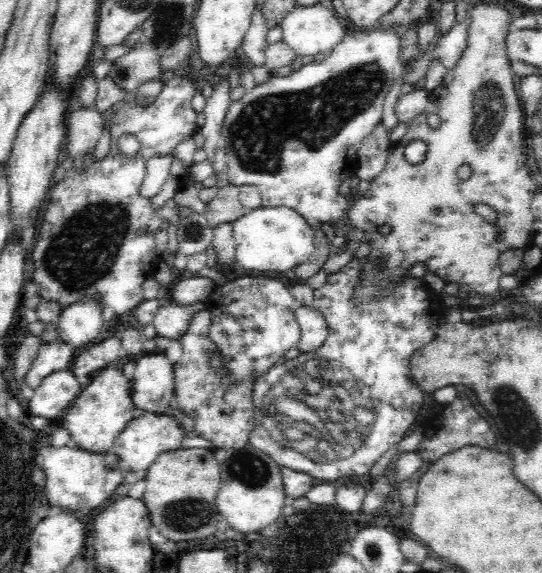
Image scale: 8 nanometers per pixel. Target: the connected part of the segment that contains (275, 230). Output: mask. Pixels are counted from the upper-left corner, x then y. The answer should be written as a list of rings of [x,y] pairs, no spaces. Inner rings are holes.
[[[262,207],[247,211],[233,222],[235,258],[239,271],[288,271],[303,264],[315,250],[315,235],[302,215],[280,207]]]

